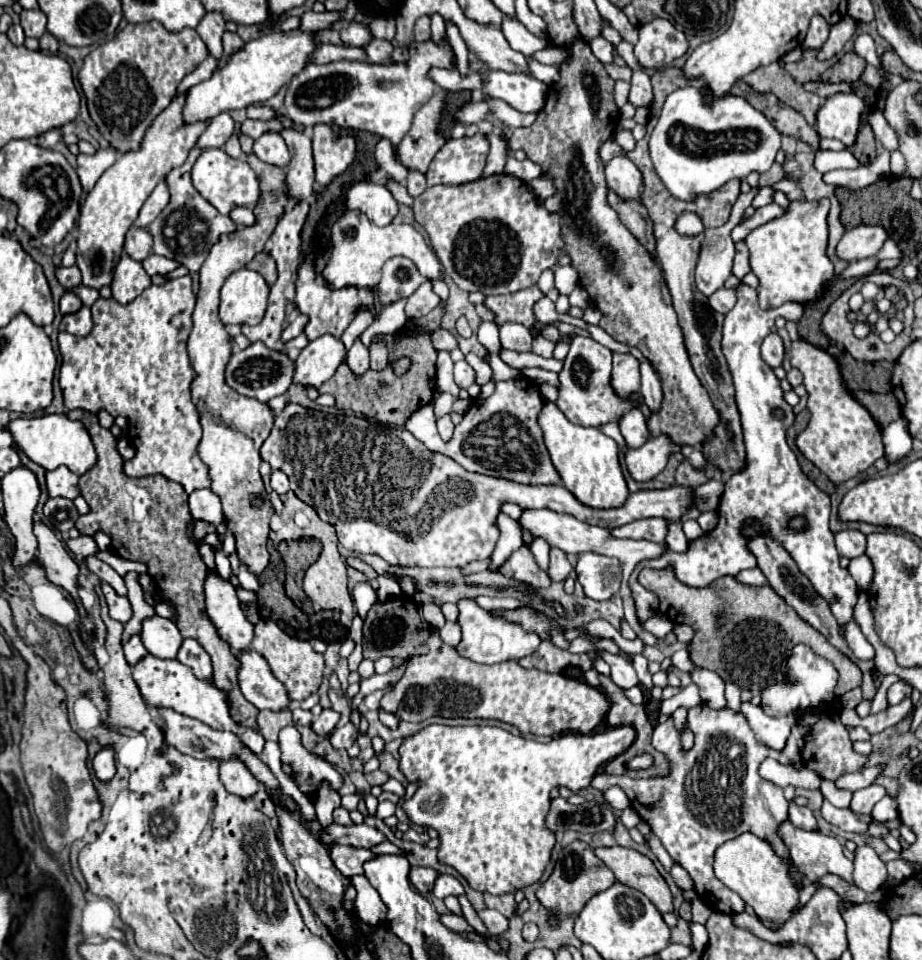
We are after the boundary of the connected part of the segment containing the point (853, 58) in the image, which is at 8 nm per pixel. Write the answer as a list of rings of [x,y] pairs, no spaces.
[[[847,52],[837,64],[833,64],[827,72],[823,72],[823,82],[855,82],[865,70],[865,60],[855,52]]]

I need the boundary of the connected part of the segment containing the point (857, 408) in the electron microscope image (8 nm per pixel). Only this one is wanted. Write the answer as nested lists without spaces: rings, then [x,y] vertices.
[[[799,338],[791,344],[789,358],[793,368],[801,370],[803,374],[803,384],[809,394],[807,410],[811,414],[807,428],[797,436],[797,446],[807,456],[807,460],[811,460],[823,474],[827,474],[835,486],[839,486],[845,480],[865,472],[885,454],[881,428],[867,412],[867,408],[863,408],[847,390],[841,368],[827,350],[821,350]]]

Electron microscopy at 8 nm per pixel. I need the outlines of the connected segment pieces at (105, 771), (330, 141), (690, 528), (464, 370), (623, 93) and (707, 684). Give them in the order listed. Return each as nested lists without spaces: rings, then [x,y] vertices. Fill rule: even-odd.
[[[105,748],[101,750],[95,758],[93,758],[93,770],[97,774],[99,780],[107,782],[115,776],[115,758],[113,758],[113,750]]]
[[[327,124],[313,126],[313,160],[315,160],[315,180],[327,186],[335,176],[347,170],[355,160],[355,138],[337,136]]]
[[[685,520],[683,522],[683,532],[685,532],[687,540],[697,540],[697,538],[703,536],[703,530],[699,528],[697,520]]]
[[[455,362],[455,384],[459,388],[469,388],[471,384],[475,384],[475,370],[465,362]]]
[[[619,80],[615,84],[615,104],[621,108],[627,102],[627,96],[629,96],[629,82]]]
[[[695,666],[691,670],[691,680],[701,690],[701,700],[709,708],[725,708],[725,682],[711,670],[705,670],[701,666]]]

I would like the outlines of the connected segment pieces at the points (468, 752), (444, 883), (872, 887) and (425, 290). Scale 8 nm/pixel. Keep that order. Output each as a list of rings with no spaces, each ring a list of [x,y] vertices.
[[[431,724],[427,728],[423,728],[423,732],[409,736],[403,746],[401,746],[401,770],[407,776],[409,782],[421,780],[419,790],[415,792],[413,798],[403,802],[403,810],[409,816],[409,820],[413,824],[425,826],[425,828],[435,828],[441,836],[441,846],[439,846],[439,862],[441,864],[449,864],[453,866],[467,882],[473,890],[479,892],[489,892],[489,894],[505,894],[505,892],[515,892],[519,888],[525,888],[529,884],[539,882],[539,878],[543,876],[549,860],[551,860],[551,850],[555,846],[555,834],[547,828],[545,824],[545,816],[549,812],[549,792],[555,786],[567,786],[573,792],[579,792],[583,788],[589,786],[589,782],[593,780],[597,768],[609,760],[613,760],[615,756],[619,756],[621,752],[625,752],[635,740],[635,728],[633,726],[619,726],[619,728],[609,728],[607,732],[595,732],[595,734],[561,734],[559,738],[553,738],[549,742],[537,742],[537,740],[527,740],[523,736],[513,736],[503,728],[497,726],[441,726],[441,724]]]
[[[443,874],[443,876],[439,876],[439,880],[435,882],[433,894],[435,894],[437,898],[447,898],[447,896],[451,896],[451,894],[453,894],[453,896],[461,896],[461,894],[465,894],[465,890],[463,890],[463,884],[461,884],[457,878]]]
[[[859,846],[855,852],[855,870],[853,870],[855,886],[865,892],[879,890],[887,880],[885,862],[877,856],[871,846]]]
[[[431,282],[427,284],[421,284],[409,298],[407,298],[407,304],[405,304],[405,314],[411,318],[411,320],[417,320],[425,314],[429,314],[433,308],[437,308],[441,304],[439,296],[433,292],[431,288]]]

